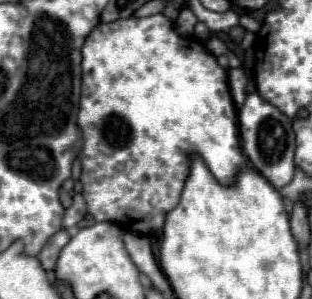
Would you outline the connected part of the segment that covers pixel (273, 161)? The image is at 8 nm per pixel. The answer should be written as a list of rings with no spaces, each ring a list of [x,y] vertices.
[[[255,91],[247,95],[245,105],[239,109],[239,131],[241,131],[243,149],[251,165],[263,177],[267,177],[273,183],[273,187],[281,189],[283,185],[287,185],[293,179],[293,171],[295,171],[295,165],[293,165],[295,137],[291,129],[291,119]]]

